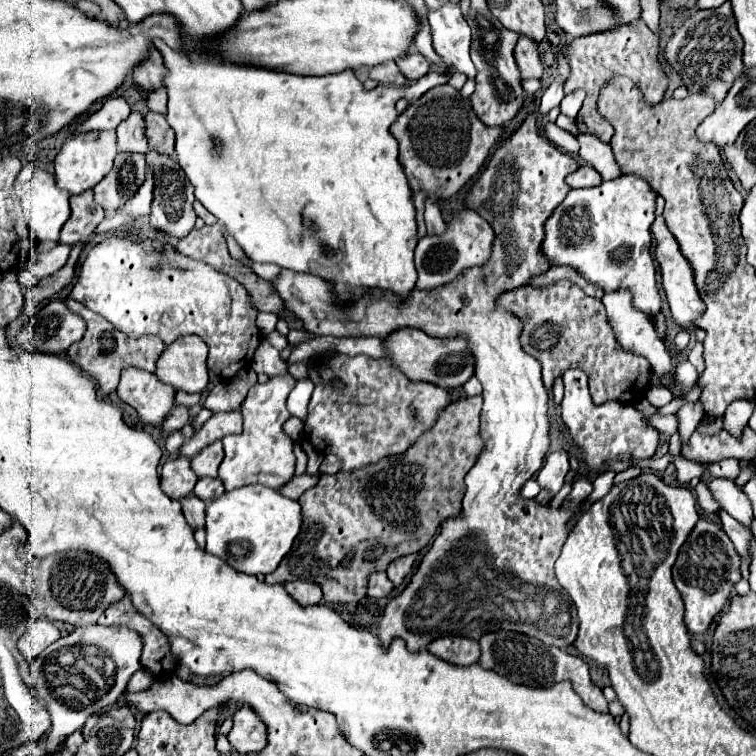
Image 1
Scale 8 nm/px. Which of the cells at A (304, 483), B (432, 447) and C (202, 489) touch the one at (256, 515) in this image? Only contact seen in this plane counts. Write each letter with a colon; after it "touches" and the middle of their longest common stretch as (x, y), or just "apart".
A: touches (287, 497)
B: touches (293, 541)
C: touches (215, 497)

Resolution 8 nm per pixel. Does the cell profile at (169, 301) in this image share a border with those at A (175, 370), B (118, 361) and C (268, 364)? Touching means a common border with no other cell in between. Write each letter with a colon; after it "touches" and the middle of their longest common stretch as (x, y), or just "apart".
A: touches (200, 339)
B: touches (112, 324)
C: touches (255, 351)

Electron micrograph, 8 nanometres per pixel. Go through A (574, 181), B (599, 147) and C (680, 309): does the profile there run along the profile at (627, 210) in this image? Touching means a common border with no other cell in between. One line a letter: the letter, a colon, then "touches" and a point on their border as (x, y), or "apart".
A: touches (588, 187)
B: touches (612, 179)
C: touches (654, 215)

